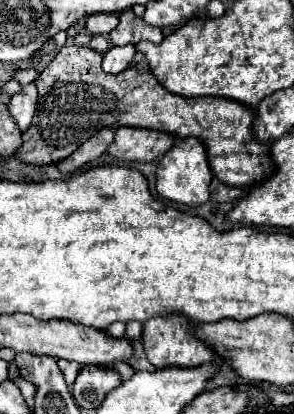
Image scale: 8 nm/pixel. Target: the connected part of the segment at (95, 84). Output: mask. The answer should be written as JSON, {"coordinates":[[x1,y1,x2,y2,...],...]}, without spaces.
{"coordinates":[[64,46,58,50,56,58,48,62,48,66,38,74,34,84,38,86,38,104,36,104,36,114,34,122,28,130,22,132,22,148,16,152,16,156,32,166,46,166,46,164,56,164,62,158,68,158,82,142,86,142,90,136,94,136,98,130,104,128,148,128,148,130,160,130,168,132,176,138,190,138,198,136,200,142,206,148,208,164,212,174,222,180,226,186,252,186,256,182,262,182,272,170,270,164,270,154,268,146,260,144,252,136,252,120,254,120,254,110,240,106,238,102,230,102,224,98,182,98,170,94,166,88,158,84,158,80,152,76,148,64,142,60,138,66,128,68,126,72,120,74,106,74,100,68,102,56,88,48,88,46]]}

